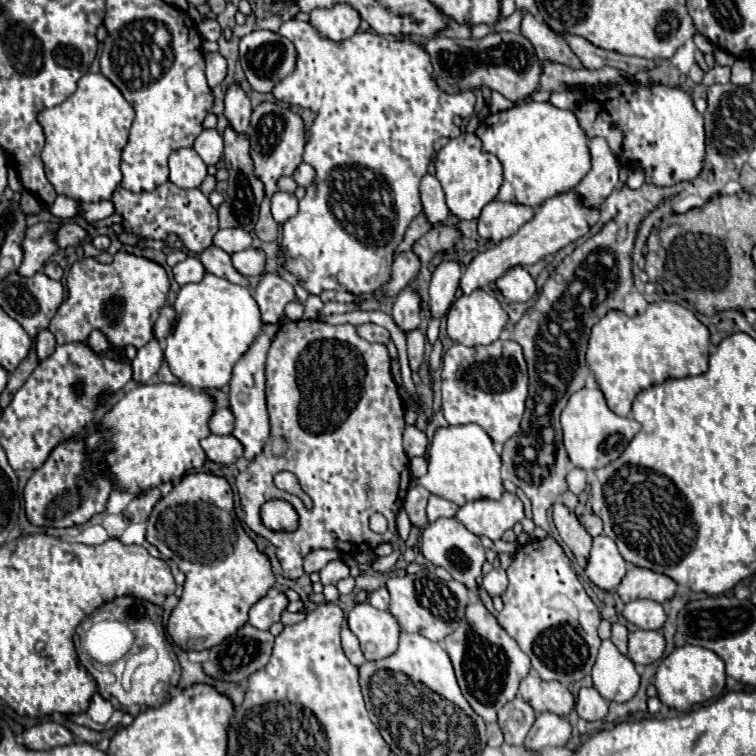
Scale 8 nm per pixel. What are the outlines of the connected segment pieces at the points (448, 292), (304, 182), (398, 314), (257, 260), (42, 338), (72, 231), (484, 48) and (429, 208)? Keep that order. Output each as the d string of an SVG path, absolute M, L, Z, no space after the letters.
M442 262L430 282L430 312L432 318L444 318L452 306L460 282L460 266L456 262Z
M302 162L302 164L296 168L296 172L294 172L292 178L296 180L298 186L308 188L308 186L314 182L314 178L316 178L316 170L312 170L312 166L308 166L308 164Z
M410 284L406 290L402 290L396 296L396 302L394 302L394 308L392 308L392 318L404 332L418 328L418 324L420 324L420 304L422 304L422 298L420 298L416 284Z
M246 248L230 256L234 268L242 276L262 276L264 274L264 252L256 248Z
M40 330L40 334L36 336L36 354L38 354L38 360L44 360L48 358L56 348L56 338L50 330Z
M66 222L60 226L60 230L54 234L54 240L60 248L68 248L68 246L78 246L86 236L86 230L82 230L78 224Z
M512 32L488 34L482 40L462 40L436 36L424 44L426 52L432 58L434 82L446 94L458 94L460 90L490 88L500 92L504 98L518 102L530 96L540 82L540 62L534 54L534 46L522 36Z
M426 174L422 178L422 184L420 184L420 198L422 198L422 212L426 214L426 220L436 226L436 224L442 224L446 218L448 218L448 206L444 202L444 192L442 192L442 186L440 182Z

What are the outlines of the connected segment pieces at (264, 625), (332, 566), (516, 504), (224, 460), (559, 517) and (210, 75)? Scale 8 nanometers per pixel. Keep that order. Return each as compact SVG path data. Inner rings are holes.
M284 592L268 594L250 608L250 624L256 626L258 630L268 630L274 622L280 620L286 608L288 608L288 598Z
M334 560L334 562L326 564L324 570L320 570L320 582L322 584L336 584L338 580L346 578L348 574L350 574L348 566L342 560Z
M504 492L500 500L468 502L456 512L456 520L476 536L500 540L506 530L524 518L522 502L516 494Z
M210 434L200 440L200 446L206 452L208 460L220 462L220 464L232 464L242 456L242 450L240 450L242 444L232 434L228 436Z
M562 502L554 504L554 524L558 528L560 538L566 542L566 546L572 550L576 562L586 568L588 564L588 554L592 548L592 538L590 534L582 528L582 524L578 522L576 514L572 510L568 510Z
M218 52L206 56L206 78L210 88L216 88L226 78L226 60Z

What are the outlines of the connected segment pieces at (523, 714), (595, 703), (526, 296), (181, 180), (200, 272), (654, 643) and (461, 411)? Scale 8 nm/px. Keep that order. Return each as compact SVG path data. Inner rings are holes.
M516 696L498 712L498 726L502 728L506 742L512 746L520 746L524 742L534 720L536 712L520 696Z
M583 687L580 688L578 694L576 712L580 718L584 718L588 722L604 720L608 714L608 702L593 687Z
M522 266L510 268L502 278L496 280L496 286L504 294L504 298L512 302L528 302L536 292L534 278Z
M180 148L170 154L170 182L180 188L198 188L206 178L206 164L192 148Z
M188 256L184 262L180 262L172 268L172 274L174 274L174 280L180 286L184 286L184 284L190 284L190 282L200 282L204 278L206 270L196 256Z
M636 630L628 634L628 656L636 666L644 668L660 660L662 654L664 654L664 636L660 632Z
M496 340L488 346L474 346L474 348L454 344L446 350L442 358L442 412L450 426L478 424L490 434L492 442L500 446L520 430L526 396L528 396L528 370L524 354L516 342Z

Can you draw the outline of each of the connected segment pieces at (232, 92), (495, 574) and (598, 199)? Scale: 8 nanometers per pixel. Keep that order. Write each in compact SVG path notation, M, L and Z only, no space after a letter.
M234 82L232 86L228 86L226 98L224 98L224 114L234 130L246 132L246 128L250 124L252 106L250 106L250 98L242 90L240 82Z
M502 568L492 570L490 574L484 576L484 590L488 592L490 598L502 596L506 588L508 588L508 578L506 578L506 572Z
M592 138L588 148L592 156L592 170L574 188L574 194L582 198L584 206L598 208L616 188L620 168L604 138Z

